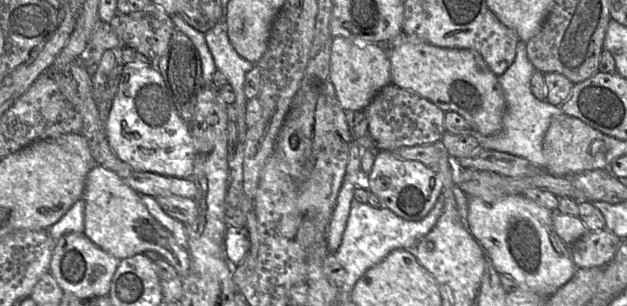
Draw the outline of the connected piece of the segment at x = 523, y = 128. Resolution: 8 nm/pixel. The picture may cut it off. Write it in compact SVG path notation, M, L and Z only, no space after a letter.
M519 41L513 63L502 75L497 77L506 101L502 128L494 135L479 137L479 142L483 149L508 153L526 159L533 165L545 169L544 134L552 119L561 115L562 111L560 106L554 106L547 101L540 101L532 94L530 81L536 70L527 57L526 48L527 43Z

